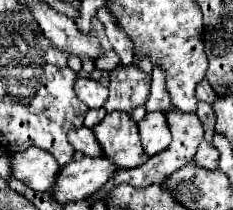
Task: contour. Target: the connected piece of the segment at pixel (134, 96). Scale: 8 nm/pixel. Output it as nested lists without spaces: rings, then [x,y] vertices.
[[[118,65],[110,71],[110,95],[104,105],[108,113],[126,111],[144,105],[150,95],[150,75],[136,65]]]

